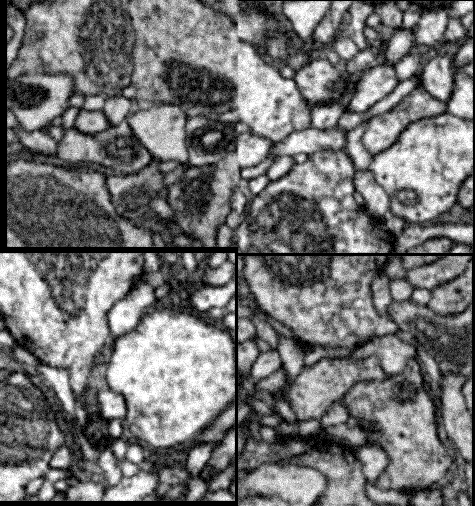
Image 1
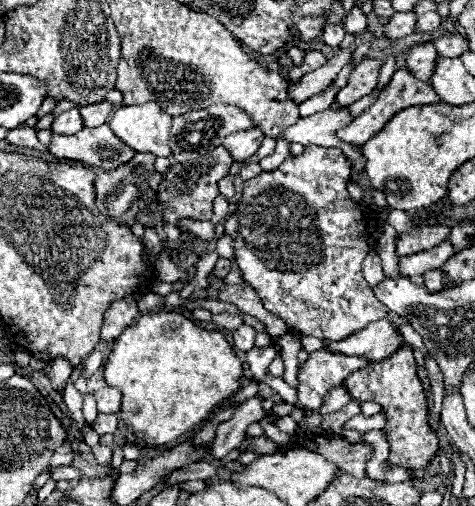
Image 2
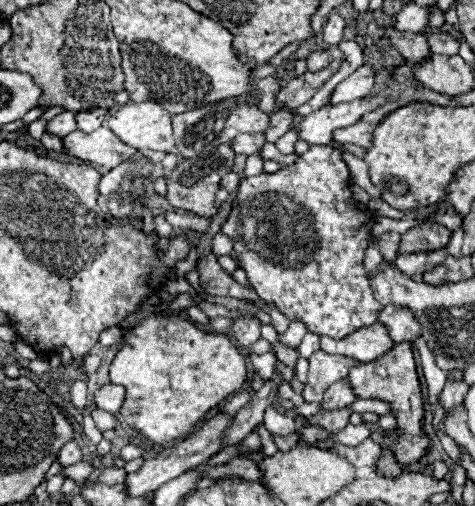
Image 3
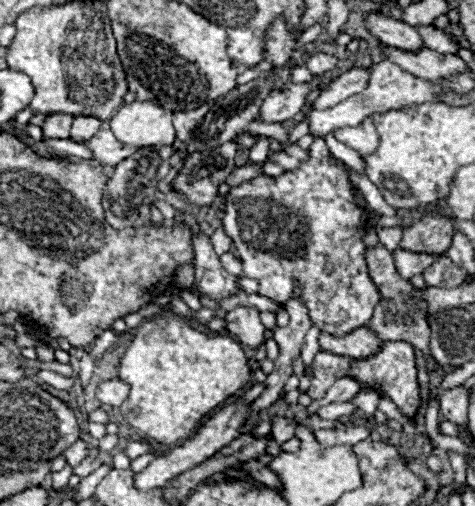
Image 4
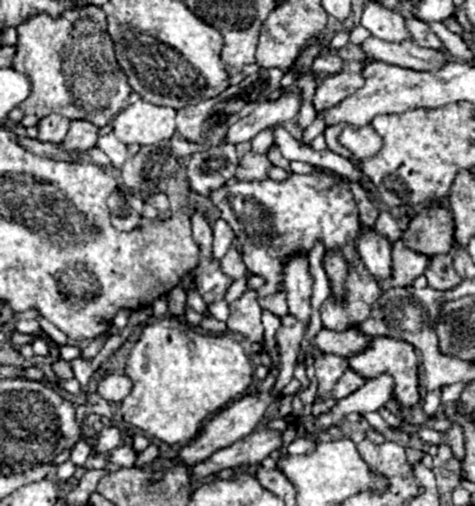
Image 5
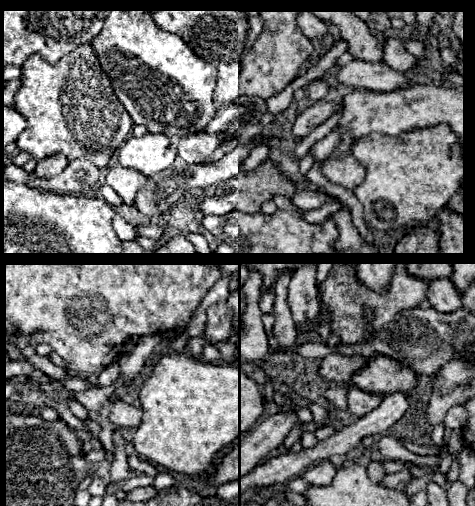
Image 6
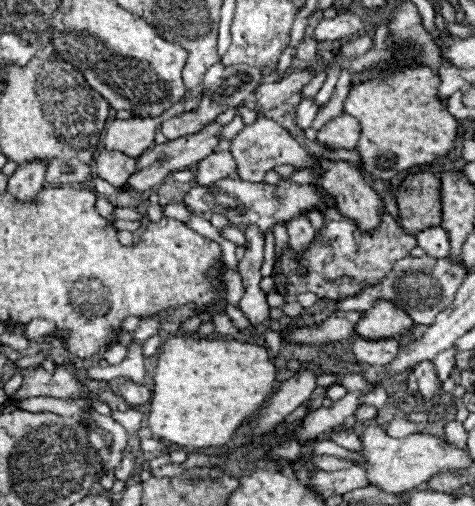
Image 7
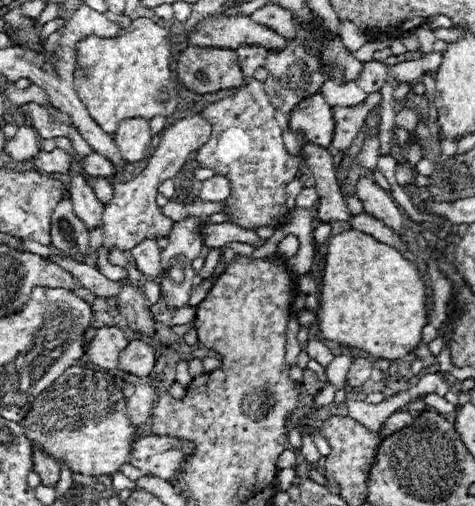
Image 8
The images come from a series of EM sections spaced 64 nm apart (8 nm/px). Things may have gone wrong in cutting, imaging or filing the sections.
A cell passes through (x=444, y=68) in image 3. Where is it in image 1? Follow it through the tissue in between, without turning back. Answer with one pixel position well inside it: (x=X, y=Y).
(x=466, y=104)

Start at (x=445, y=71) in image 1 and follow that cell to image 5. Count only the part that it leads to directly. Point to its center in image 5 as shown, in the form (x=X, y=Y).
(x=382, y=24)

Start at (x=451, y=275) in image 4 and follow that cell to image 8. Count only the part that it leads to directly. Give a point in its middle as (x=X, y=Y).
(x=251, y=57)

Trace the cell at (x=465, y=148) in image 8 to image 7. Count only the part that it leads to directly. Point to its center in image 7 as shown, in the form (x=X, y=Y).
(x=327, y=448)

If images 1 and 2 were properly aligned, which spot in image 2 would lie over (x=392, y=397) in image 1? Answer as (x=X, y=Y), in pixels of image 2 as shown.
(x=387, y=384)

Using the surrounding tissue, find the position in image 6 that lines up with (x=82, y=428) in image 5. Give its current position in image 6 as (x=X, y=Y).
(x=94, y=462)

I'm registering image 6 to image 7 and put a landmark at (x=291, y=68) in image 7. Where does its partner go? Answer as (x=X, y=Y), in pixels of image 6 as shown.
(x=302, y=106)

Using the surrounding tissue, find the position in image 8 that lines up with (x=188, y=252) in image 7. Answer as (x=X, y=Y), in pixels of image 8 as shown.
(x=231, y=302)

